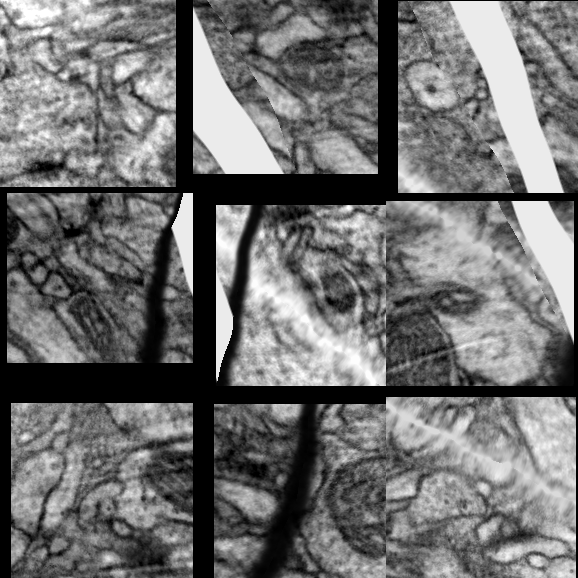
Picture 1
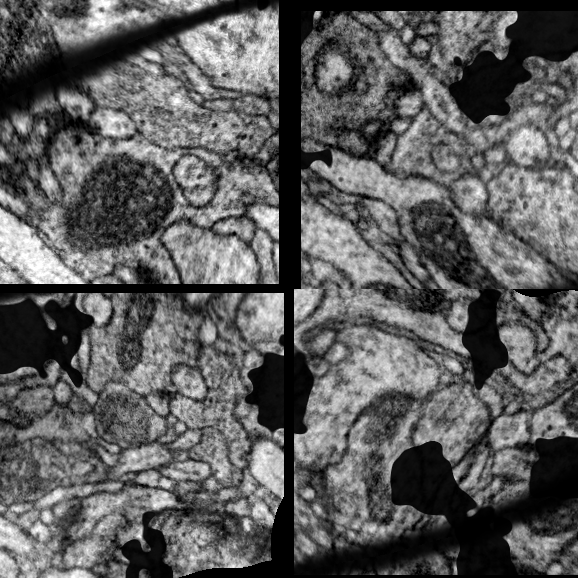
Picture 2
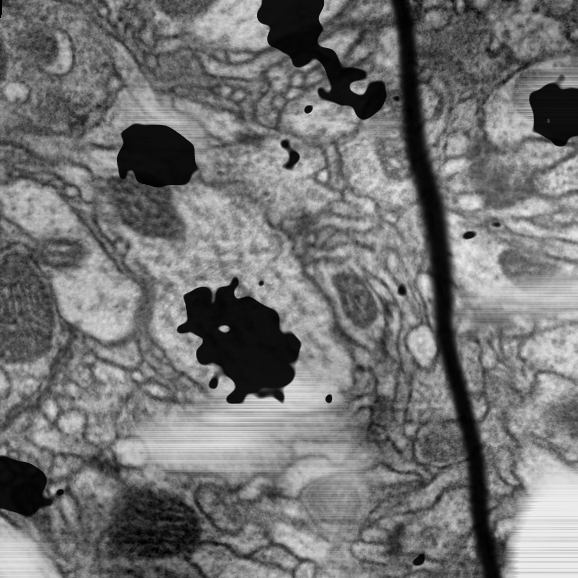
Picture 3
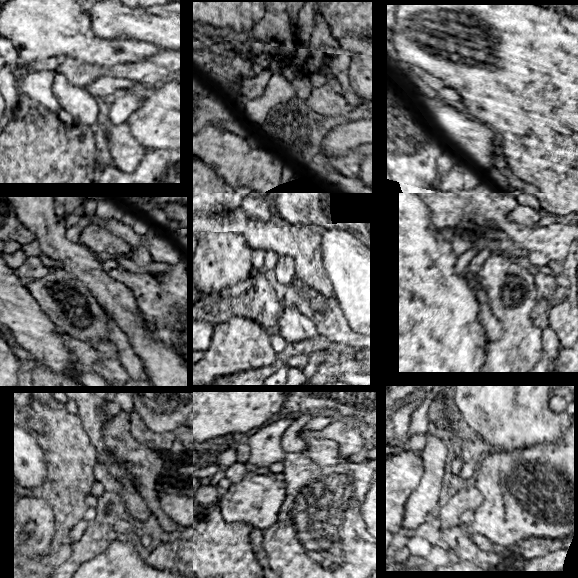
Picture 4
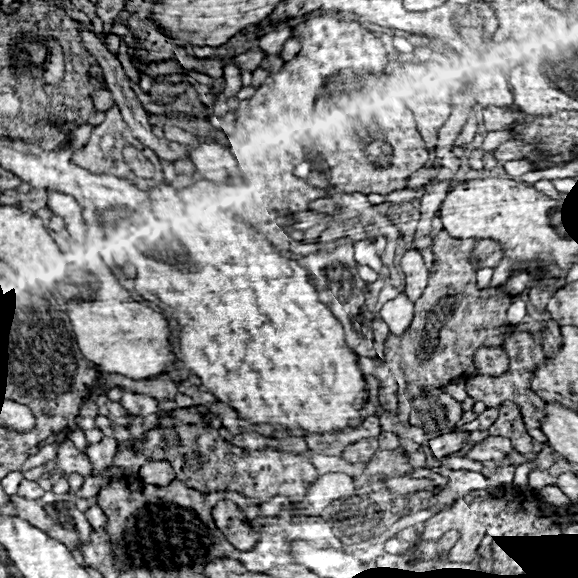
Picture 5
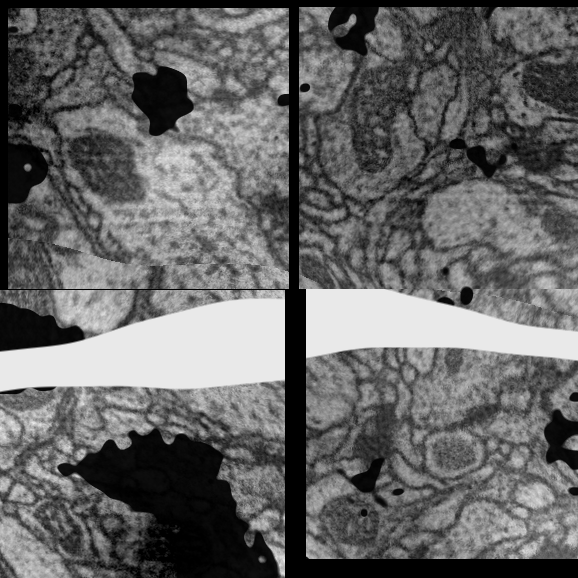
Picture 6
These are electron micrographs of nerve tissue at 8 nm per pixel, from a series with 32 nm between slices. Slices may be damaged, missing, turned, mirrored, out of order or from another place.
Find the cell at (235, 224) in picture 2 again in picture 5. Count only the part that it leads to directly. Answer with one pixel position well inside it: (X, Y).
(297, 573)

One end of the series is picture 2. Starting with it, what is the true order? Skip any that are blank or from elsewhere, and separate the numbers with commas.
2, 5, 3, 6, 1, 4

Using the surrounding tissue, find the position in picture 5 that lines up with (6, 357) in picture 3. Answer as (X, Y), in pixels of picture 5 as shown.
(33, 396)

